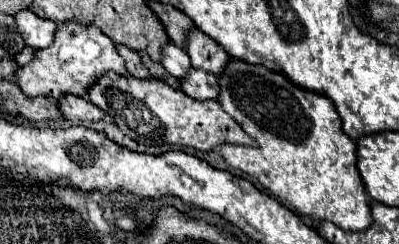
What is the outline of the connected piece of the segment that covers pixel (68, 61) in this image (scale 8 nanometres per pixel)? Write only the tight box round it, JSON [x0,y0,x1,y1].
[16,24,128,100]

